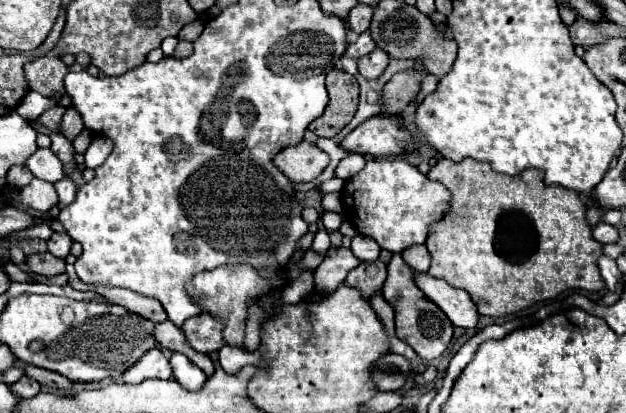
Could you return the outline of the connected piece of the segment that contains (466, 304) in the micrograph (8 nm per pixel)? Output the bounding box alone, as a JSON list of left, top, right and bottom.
[415,272,479,328]

